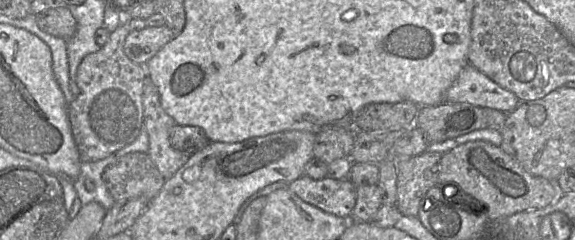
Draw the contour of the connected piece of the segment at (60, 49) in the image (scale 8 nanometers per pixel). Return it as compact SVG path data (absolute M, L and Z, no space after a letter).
M22 25L22 27L29 29L29 32L39 37L49 46L55 79L65 96L67 105L69 105L76 96L72 94L69 88L70 76L66 40L43 32L38 25L33 25L32 27Z

